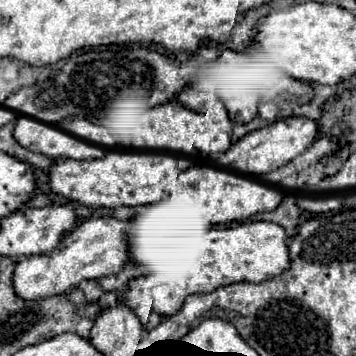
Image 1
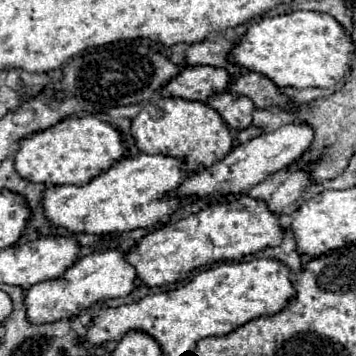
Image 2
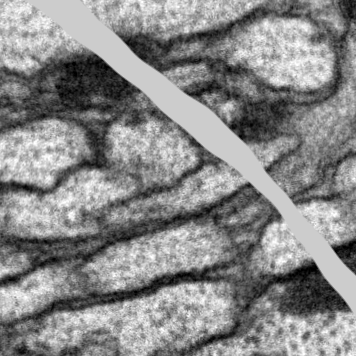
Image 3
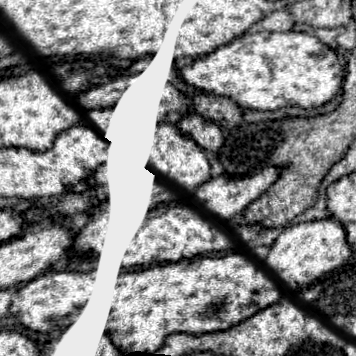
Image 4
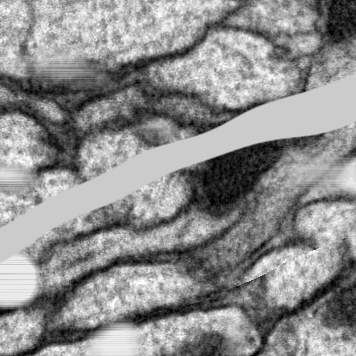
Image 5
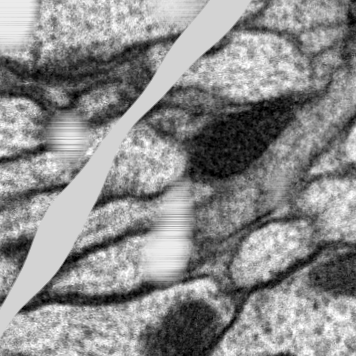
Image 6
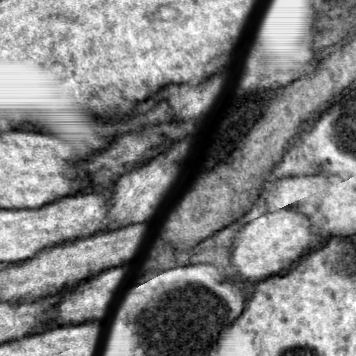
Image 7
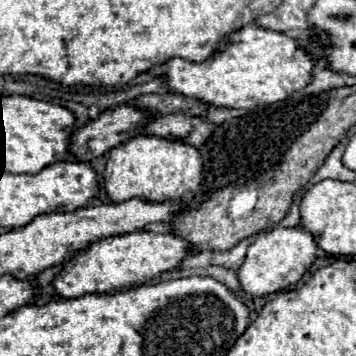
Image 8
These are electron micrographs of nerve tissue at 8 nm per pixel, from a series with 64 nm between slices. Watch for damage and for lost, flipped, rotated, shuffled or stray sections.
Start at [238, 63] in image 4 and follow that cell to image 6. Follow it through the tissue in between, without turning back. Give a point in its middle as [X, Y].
[255, 67]

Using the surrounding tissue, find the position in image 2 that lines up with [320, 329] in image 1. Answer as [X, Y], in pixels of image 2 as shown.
[338, 354]

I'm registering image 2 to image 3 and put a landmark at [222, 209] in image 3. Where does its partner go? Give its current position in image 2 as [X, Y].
[250, 197]

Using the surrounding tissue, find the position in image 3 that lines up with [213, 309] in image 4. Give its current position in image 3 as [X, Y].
[176, 337]

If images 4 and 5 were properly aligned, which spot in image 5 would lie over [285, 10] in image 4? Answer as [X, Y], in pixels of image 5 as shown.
[249, 9]

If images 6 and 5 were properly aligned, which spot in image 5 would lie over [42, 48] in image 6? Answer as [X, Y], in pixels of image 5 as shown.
[37, 66]

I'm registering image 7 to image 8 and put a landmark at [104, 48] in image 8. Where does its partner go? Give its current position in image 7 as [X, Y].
[88, 76]

